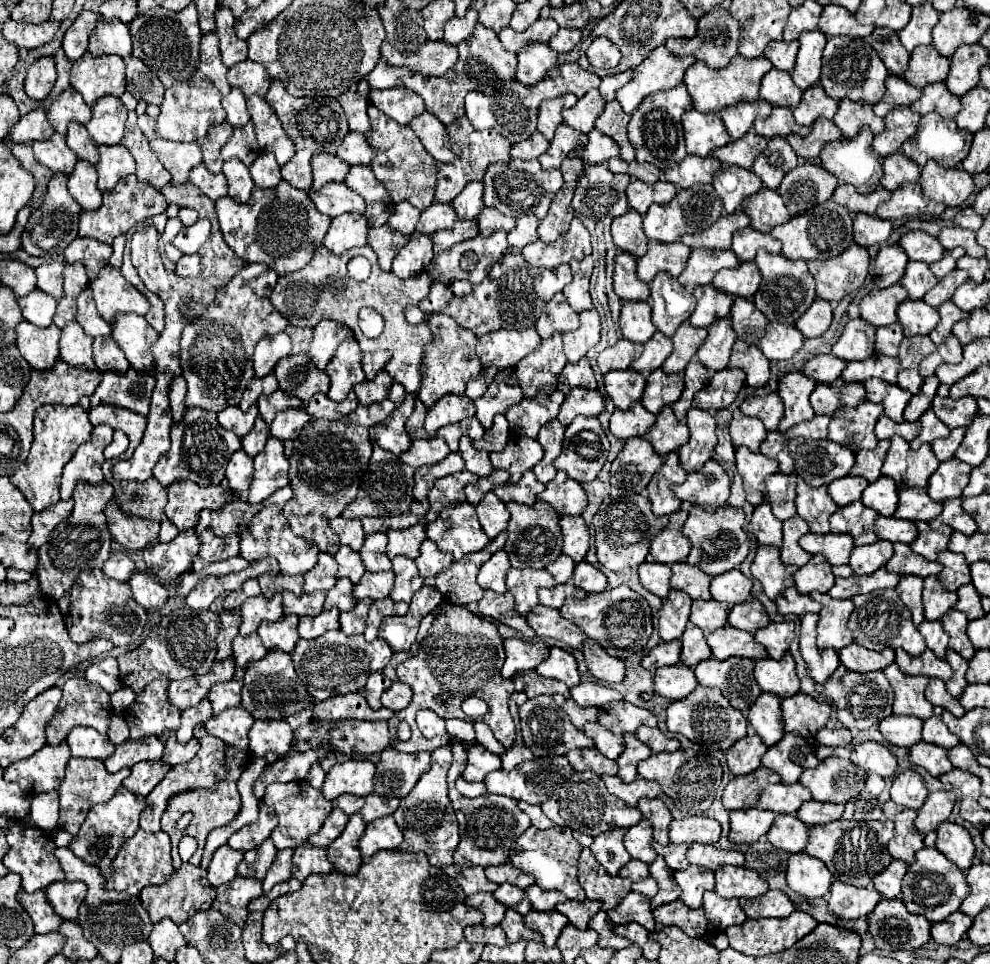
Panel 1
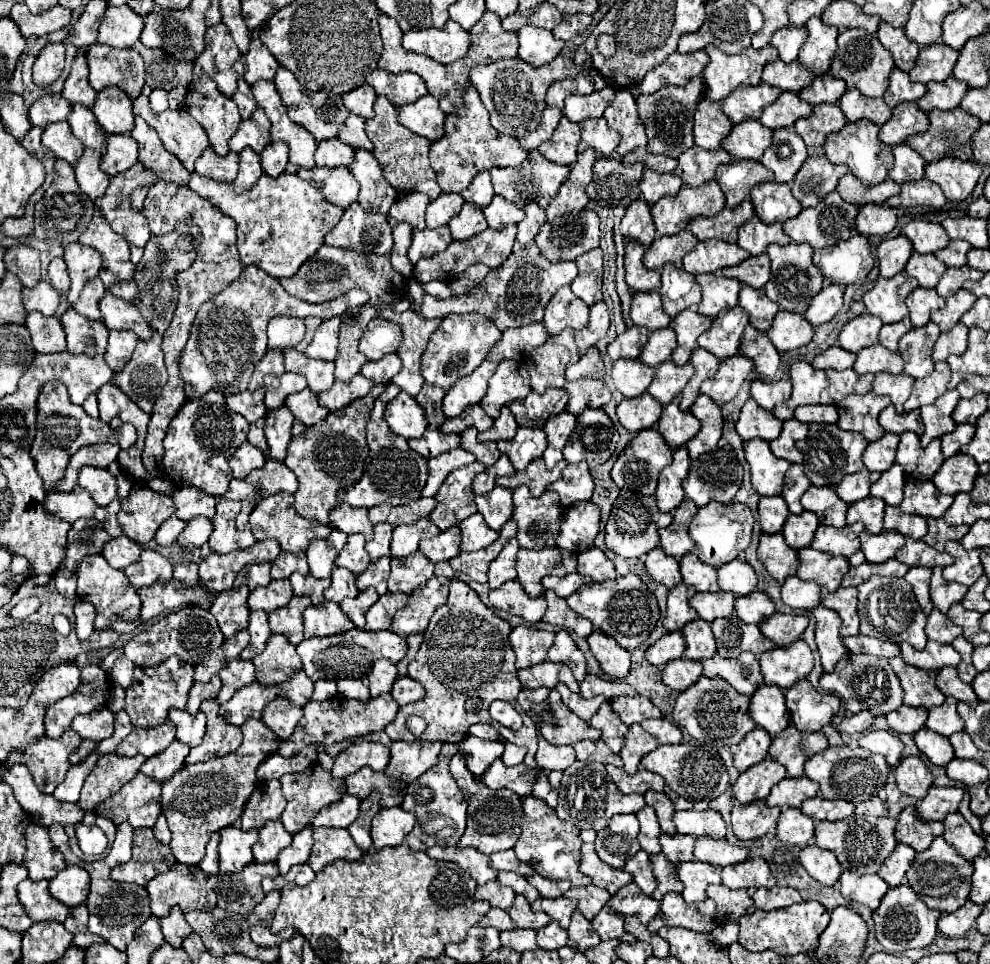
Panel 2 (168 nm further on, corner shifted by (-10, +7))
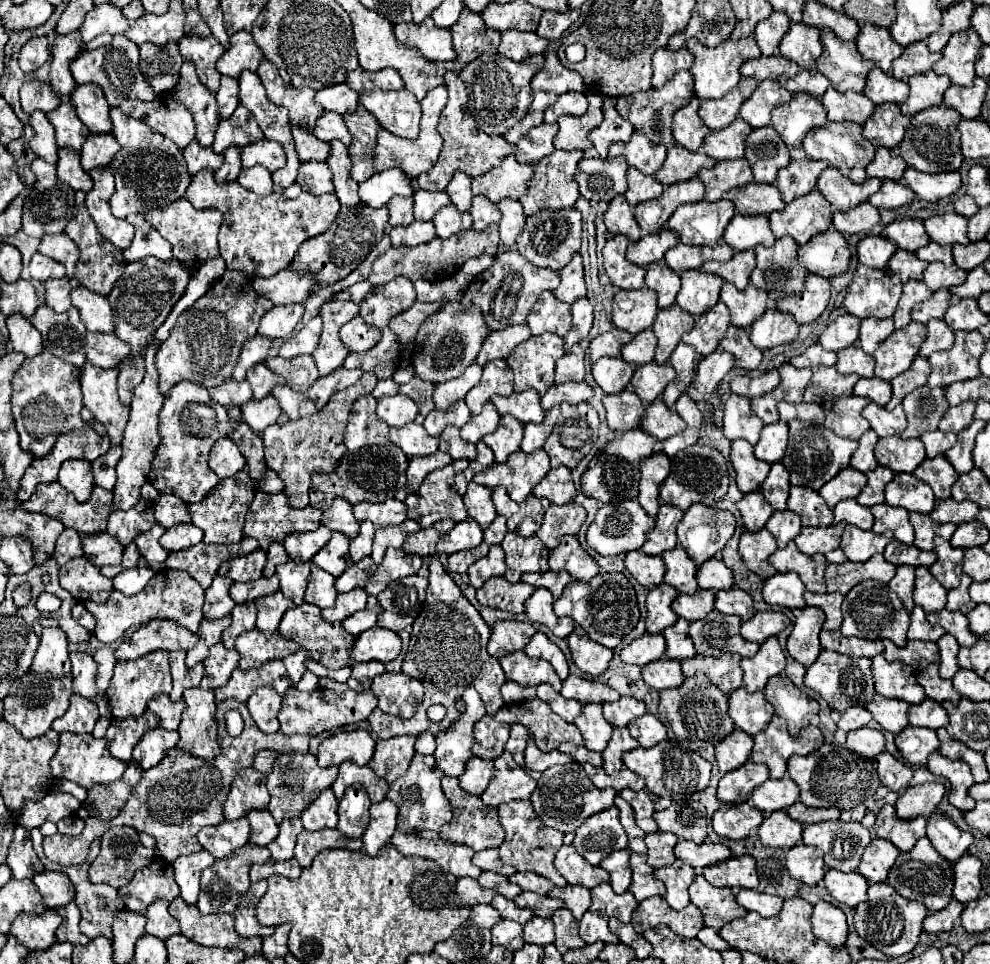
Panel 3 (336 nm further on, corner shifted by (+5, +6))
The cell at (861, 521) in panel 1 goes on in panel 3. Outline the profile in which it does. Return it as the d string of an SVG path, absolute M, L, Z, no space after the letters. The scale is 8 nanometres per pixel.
M843 499L841 503L837 503L833 515L833 523L851 523L859 529L871 529L875 523L871 509L859 505L855 499Z

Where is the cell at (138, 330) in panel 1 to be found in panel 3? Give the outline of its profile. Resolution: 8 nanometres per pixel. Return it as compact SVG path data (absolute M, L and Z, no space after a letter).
M79 285L71 291L71 303L81 311L81 321L85 323L87 331L113 331L113 311L107 297Z

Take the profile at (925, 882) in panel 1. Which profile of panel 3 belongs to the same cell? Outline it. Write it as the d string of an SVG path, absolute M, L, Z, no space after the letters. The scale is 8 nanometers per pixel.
M921 837L911 851L899 853L895 865L889 871L887 883L893 885L899 891L899 895L903 895L905 899L921 901L929 911L939 911L939 909L947 907L947 903L953 899L951 897L953 867L947 859L943 859L937 853L937 849L931 845L931 841L927 837Z

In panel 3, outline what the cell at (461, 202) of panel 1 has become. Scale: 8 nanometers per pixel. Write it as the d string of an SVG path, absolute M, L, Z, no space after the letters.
M455 171L451 183L447 185L447 195L451 197L451 203L459 209L459 211L467 211L469 209L469 203L473 199L473 193L471 193L471 177L461 173L461 171Z

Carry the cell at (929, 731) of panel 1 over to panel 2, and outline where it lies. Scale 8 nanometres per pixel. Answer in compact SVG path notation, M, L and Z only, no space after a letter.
M946 698L946 702L938 708L932 708L928 714L926 728L942 734L942 736L952 736L960 730L964 730L964 722L960 722L960 716L956 712L956 698Z

